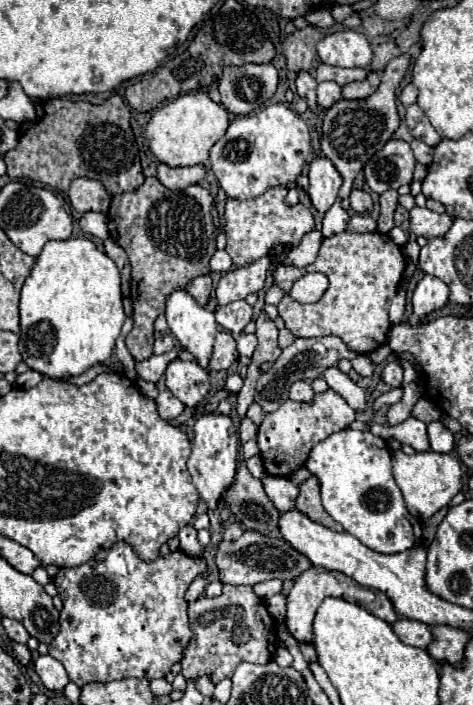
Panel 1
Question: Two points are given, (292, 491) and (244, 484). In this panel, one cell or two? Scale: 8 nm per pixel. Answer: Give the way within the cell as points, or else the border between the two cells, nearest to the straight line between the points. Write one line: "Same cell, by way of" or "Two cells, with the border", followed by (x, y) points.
Two cells, with the border (261, 480), (264, 490), (268, 495), (268, 498), (272, 500), (274, 506), (276, 506), (276, 508), (281, 513)

